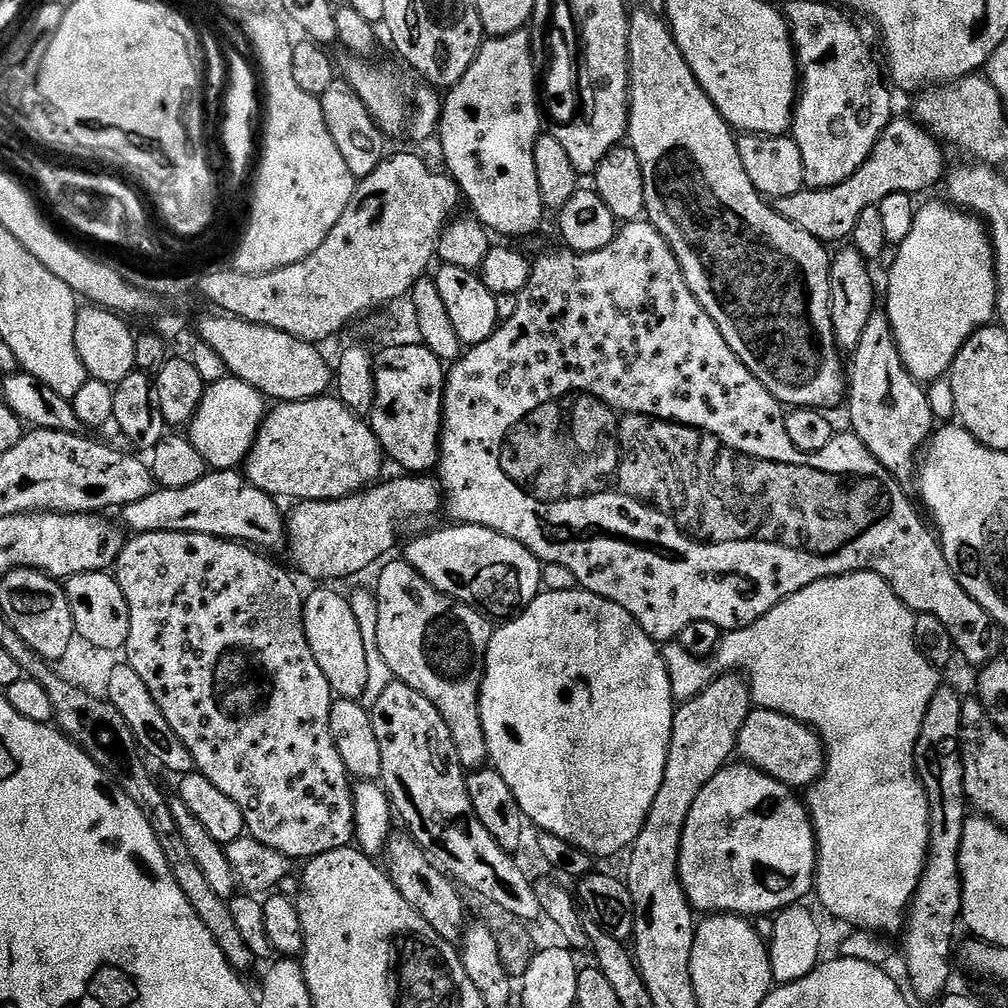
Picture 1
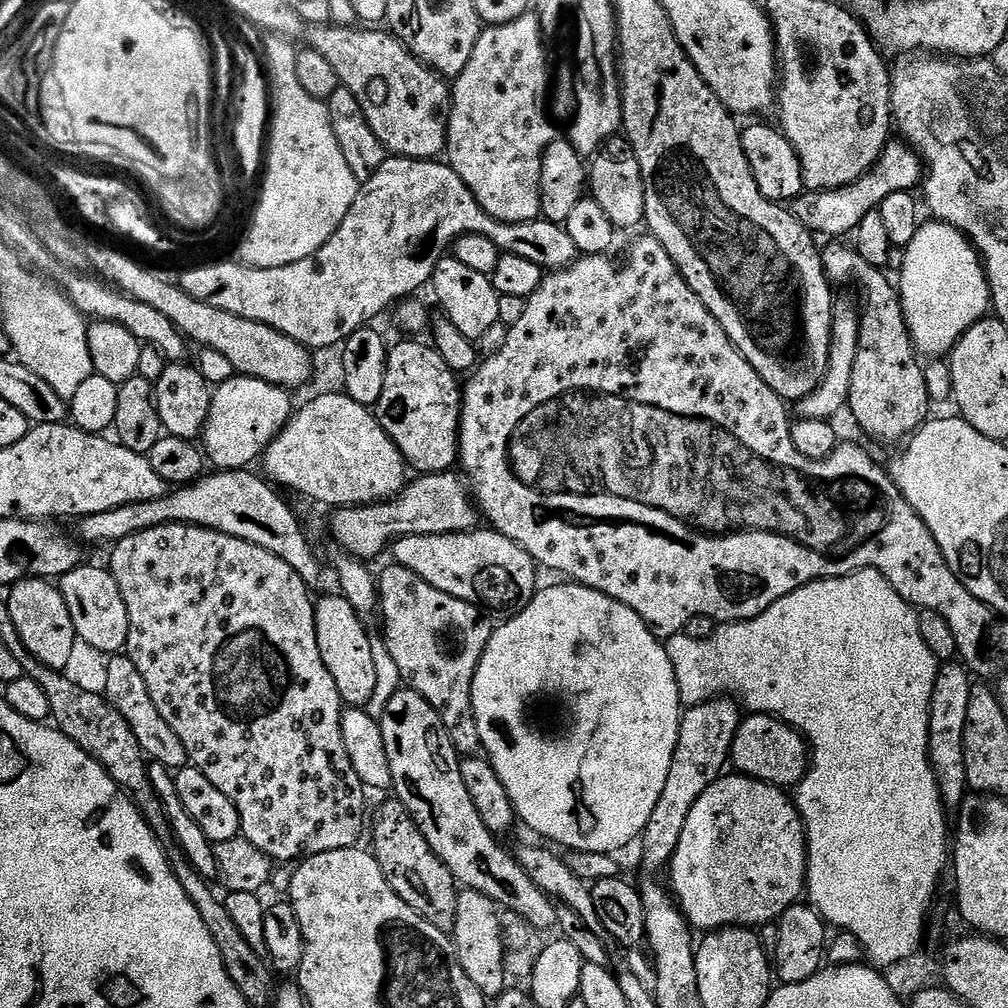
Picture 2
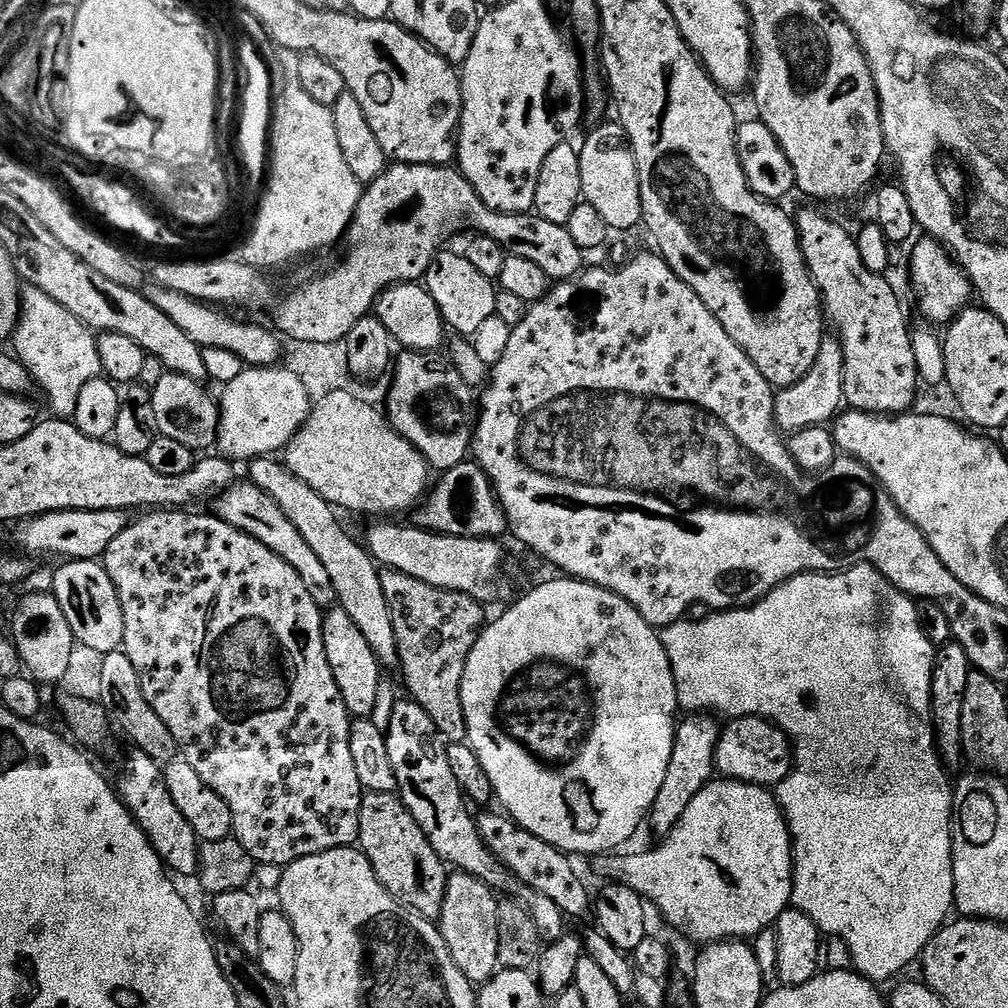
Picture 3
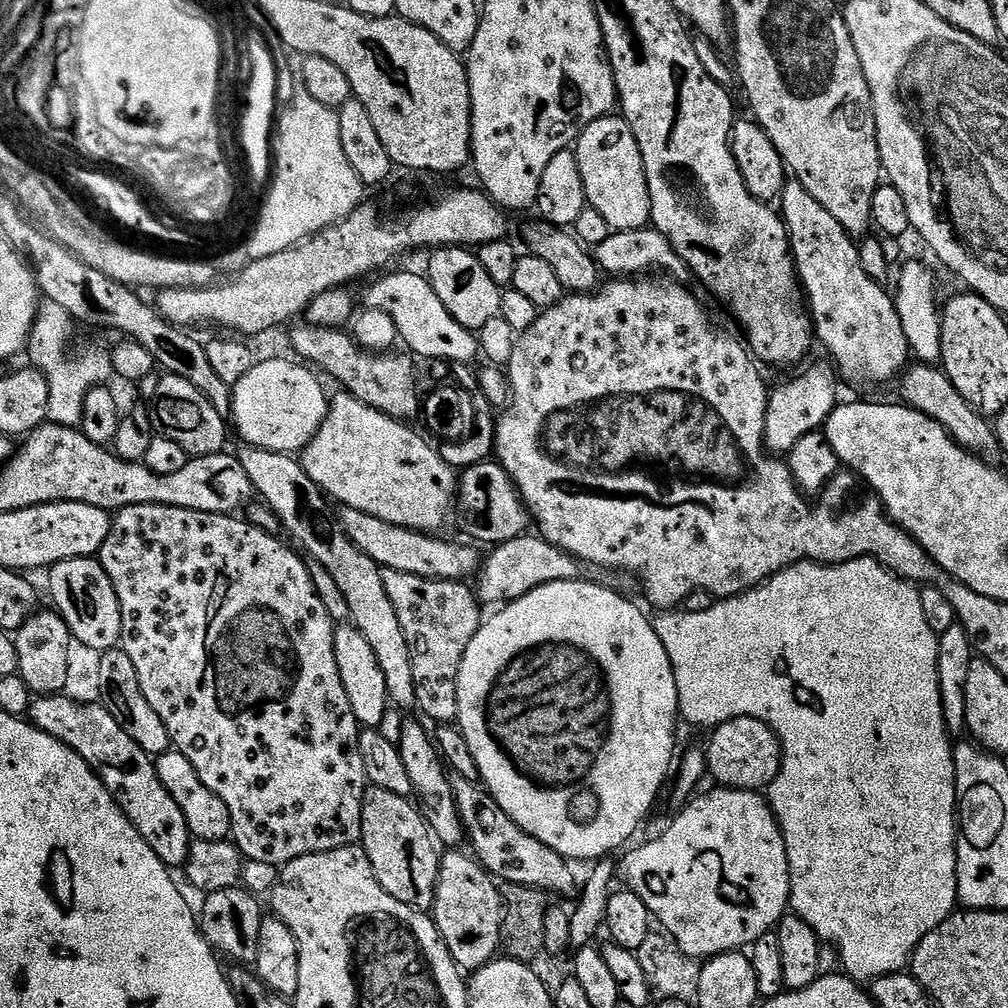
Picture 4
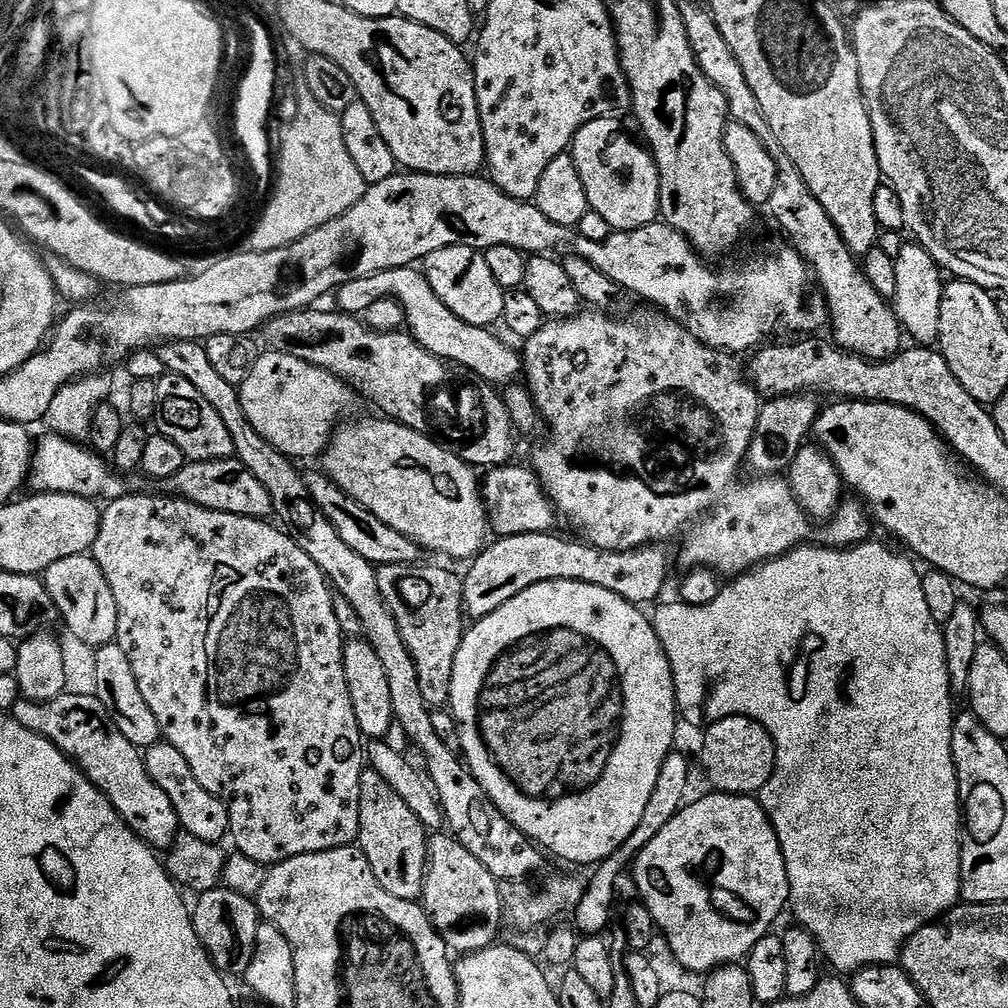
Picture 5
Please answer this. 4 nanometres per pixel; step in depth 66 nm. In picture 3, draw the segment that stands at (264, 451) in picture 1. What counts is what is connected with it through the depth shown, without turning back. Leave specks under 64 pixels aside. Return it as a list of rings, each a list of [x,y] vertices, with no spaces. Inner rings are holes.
[[[336,392],[317,399],[308,421],[284,449],[283,463],[337,510],[345,508],[348,512],[376,516],[372,518],[392,518],[395,512],[411,513],[429,491],[428,463],[414,445],[392,429],[381,409],[379,412],[354,393]]]

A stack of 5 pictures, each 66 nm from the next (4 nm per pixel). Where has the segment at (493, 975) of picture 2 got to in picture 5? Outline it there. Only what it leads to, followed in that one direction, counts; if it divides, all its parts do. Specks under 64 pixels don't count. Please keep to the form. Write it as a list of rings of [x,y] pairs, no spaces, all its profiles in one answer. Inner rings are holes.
[[[436,834],[428,842],[428,870],[427,880],[424,883],[424,894],[422,906],[431,918],[436,931],[444,940],[449,951],[456,954],[467,954],[469,952],[480,952],[492,946],[497,941],[500,933],[502,916],[502,900],[499,892],[499,881],[490,874],[462,842],[458,842],[451,834]]]

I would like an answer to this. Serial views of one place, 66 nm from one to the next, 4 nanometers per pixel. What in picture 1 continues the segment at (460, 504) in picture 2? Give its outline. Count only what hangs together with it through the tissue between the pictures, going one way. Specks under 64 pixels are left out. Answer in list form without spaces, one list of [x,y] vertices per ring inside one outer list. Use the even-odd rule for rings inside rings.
[[[400,474],[397,480],[386,480],[340,500],[297,503],[293,507],[296,509],[286,516],[286,545],[291,567],[316,580],[312,582],[336,582],[332,580],[356,576],[371,564],[379,565],[389,555],[387,552],[395,546],[403,528],[424,524],[439,512],[441,515],[442,489],[435,475]]]

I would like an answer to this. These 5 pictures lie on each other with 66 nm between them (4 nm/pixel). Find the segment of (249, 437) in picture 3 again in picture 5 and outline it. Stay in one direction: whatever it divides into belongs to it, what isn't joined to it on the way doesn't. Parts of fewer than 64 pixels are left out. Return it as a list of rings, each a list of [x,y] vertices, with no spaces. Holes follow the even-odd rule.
[[[271,350],[260,355],[250,378],[239,385],[239,390],[250,426],[283,456],[297,461],[323,453],[354,397],[353,389],[334,374],[290,354]]]

